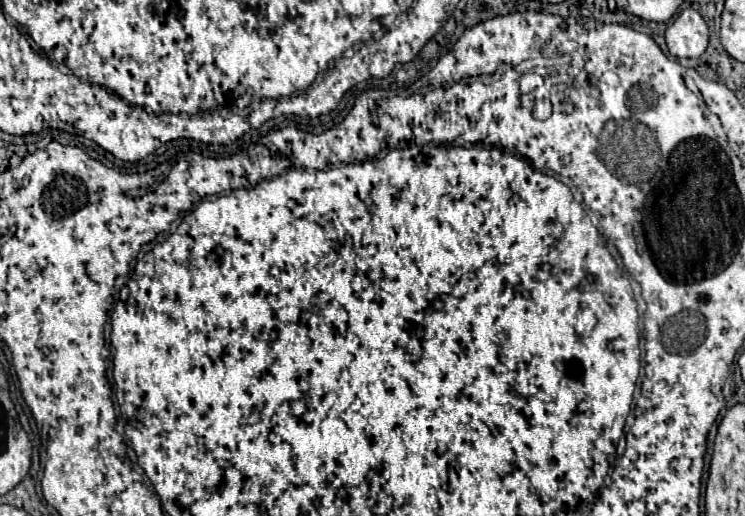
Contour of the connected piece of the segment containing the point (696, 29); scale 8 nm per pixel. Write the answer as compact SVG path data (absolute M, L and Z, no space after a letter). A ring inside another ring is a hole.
M683 9L665 33L673 57L699 57L707 49L709 27L697 9Z

